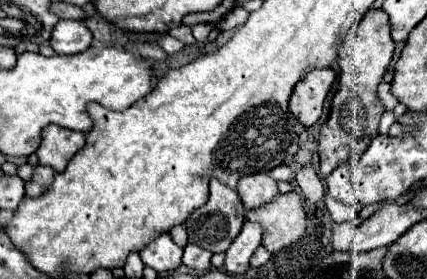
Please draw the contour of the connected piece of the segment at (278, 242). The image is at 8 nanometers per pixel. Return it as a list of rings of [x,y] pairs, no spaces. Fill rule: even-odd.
[[[297,192],[279,194],[271,204],[247,210],[245,220],[259,222],[263,226],[263,246],[269,252],[277,252],[305,234],[303,198]]]

